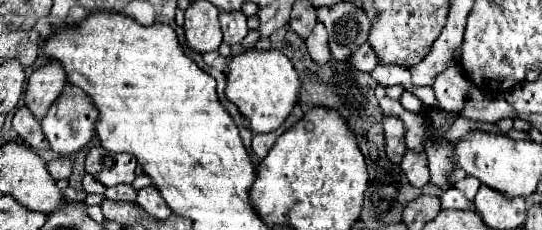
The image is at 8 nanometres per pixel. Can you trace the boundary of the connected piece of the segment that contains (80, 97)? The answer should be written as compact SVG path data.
M67 83L63 93L55 99L55 103L49 107L47 115L43 117L41 129L53 151L57 151L61 155L69 155L69 153L83 149L95 137L97 121L99 121L99 111L93 105L93 99L81 87Z

